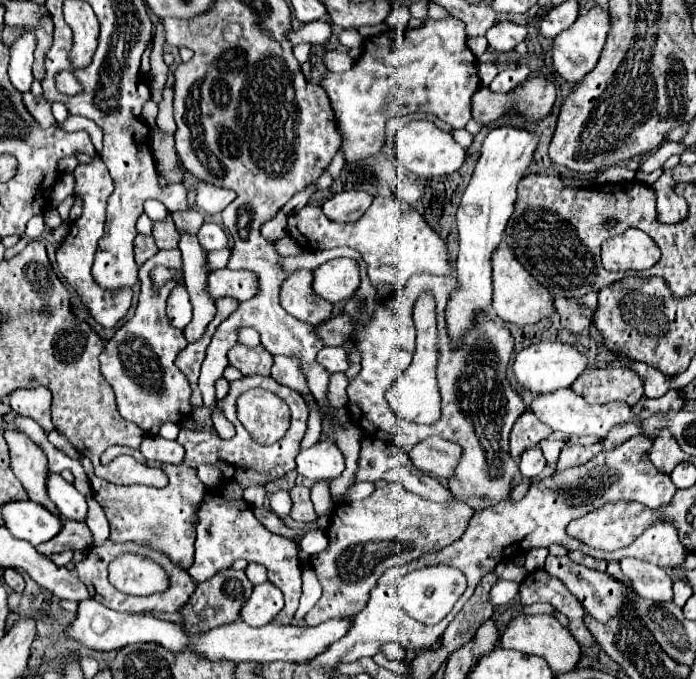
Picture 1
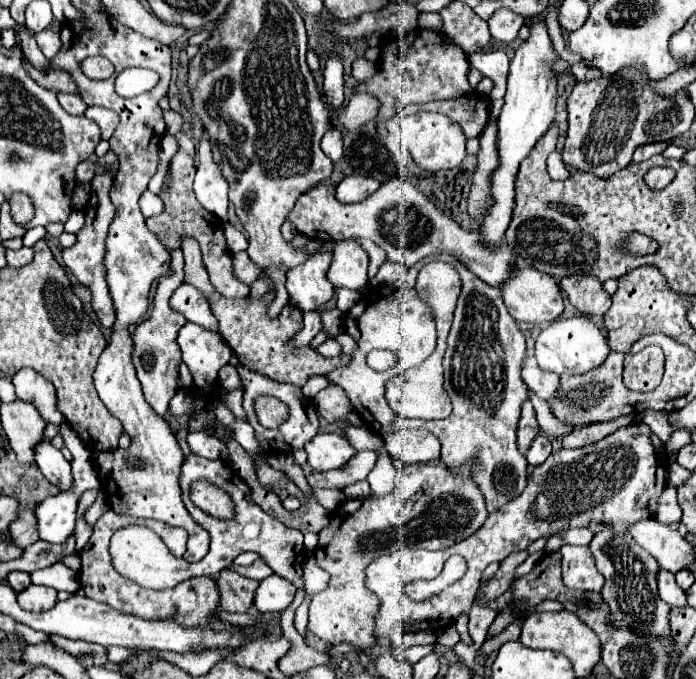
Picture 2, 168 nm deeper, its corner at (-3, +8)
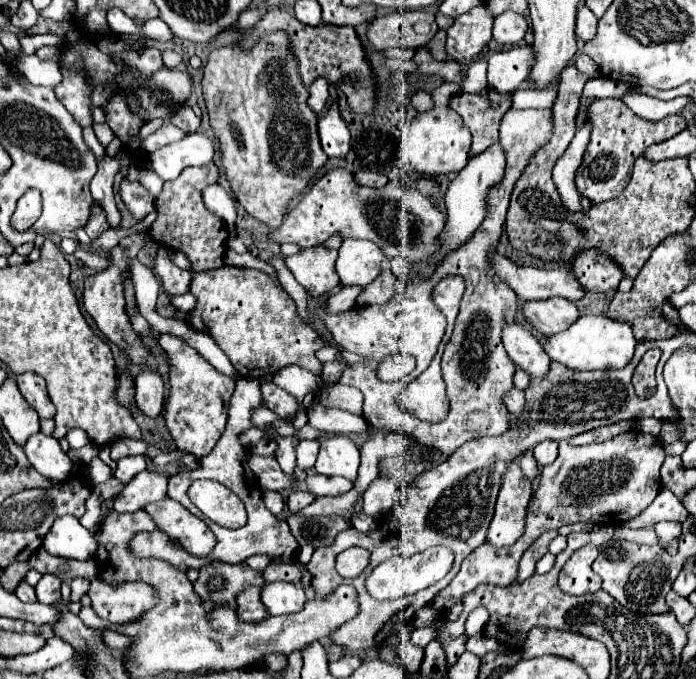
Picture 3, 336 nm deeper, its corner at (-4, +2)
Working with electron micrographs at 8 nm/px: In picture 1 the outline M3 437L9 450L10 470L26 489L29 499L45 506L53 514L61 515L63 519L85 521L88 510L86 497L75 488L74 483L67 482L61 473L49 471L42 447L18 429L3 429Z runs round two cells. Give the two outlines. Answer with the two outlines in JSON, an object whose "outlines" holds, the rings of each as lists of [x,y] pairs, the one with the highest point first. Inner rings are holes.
{"outlines":[[[[3,429],[3,437],[9,450],[10,470],[26,489],[29,499],[59,515],[56,505],[49,501],[46,489],[49,468],[42,447],[18,429]]],[[[48,471],[46,480],[49,501],[56,505],[63,519],[85,521],[87,516],[86,497],[75,488],[74,483],[67,482],[61,473]]]]}

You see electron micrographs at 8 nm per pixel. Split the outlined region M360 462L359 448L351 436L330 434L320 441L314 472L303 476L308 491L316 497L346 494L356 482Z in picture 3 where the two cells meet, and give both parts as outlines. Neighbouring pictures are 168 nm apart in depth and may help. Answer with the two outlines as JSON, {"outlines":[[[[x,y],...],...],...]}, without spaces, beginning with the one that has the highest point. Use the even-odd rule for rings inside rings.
{"outlines":[[[[330,434],[320,441],[315,473],[340,476],[356,482],[360,467],[360,451],[349,435]]],[[[309,472],[304,474],[308,491],[312,492],[316,497],[341,496],[346,494],[353,488],[353,483],[346,478],[340,476],[328,477],[322,474]]]]}

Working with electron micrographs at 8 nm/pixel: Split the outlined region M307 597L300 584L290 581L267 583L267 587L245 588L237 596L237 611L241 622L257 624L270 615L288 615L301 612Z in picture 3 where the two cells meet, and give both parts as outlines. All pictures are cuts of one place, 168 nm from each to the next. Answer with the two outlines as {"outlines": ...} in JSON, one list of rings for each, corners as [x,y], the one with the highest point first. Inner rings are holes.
{"outlines":[[[[275,581],[267,583],[267,587],[261,589],[261,600],[270,615],[288,615],[301,612],[307,603],[307,597],[300,584],[290,581]]],[[[249,587],[240,592],[240,595],[237,596],[237,611],[235,613],[241,622],[253,624],[269,618],[270,614],[261,600],[261,589]]]]}

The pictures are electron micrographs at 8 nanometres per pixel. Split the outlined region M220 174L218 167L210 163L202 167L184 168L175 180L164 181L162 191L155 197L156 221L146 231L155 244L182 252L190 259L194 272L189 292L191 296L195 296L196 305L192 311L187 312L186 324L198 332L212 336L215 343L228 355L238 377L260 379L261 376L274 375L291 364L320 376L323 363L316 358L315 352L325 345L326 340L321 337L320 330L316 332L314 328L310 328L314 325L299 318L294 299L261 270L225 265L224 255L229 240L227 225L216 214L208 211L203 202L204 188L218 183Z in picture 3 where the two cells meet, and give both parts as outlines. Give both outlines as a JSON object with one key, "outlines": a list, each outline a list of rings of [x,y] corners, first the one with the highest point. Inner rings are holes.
{"outlines":[[[[213,163],[202,167],[187,167],[172,181],[164,181],[164,187],[155,197],[157,218],[147,228],[147,235],[159,246],[182,252],[191,262],[193,271],[207,271],[225,267],[224,255],[229,240],[227,225],[216,214],[208,211],[203,202],[203,190],[218,183],[220,171]]],[[[236,266],[195,271],[192,273],[189,292],[191,296],[195,296],[196,305],[192,311],[187,312],[186,324],[198,332],[212,336],[215,343],[228,355],[238,377],[260,379],[261,376],[274,375],[291,364],[320,376],[323,363],[316,358],[315,352],[325,345],[326,340],[321,337],[320,330],[316,332],[314,328],[310,328],[314,325],[299,318],[294,299],[267,273]]]]}

